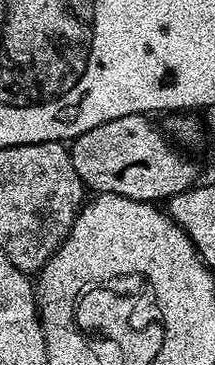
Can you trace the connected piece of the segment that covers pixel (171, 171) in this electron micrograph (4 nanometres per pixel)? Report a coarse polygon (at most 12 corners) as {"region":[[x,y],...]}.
{"region":[[142,113],[70,142],[92,194],[166,203],[198,167]]}

